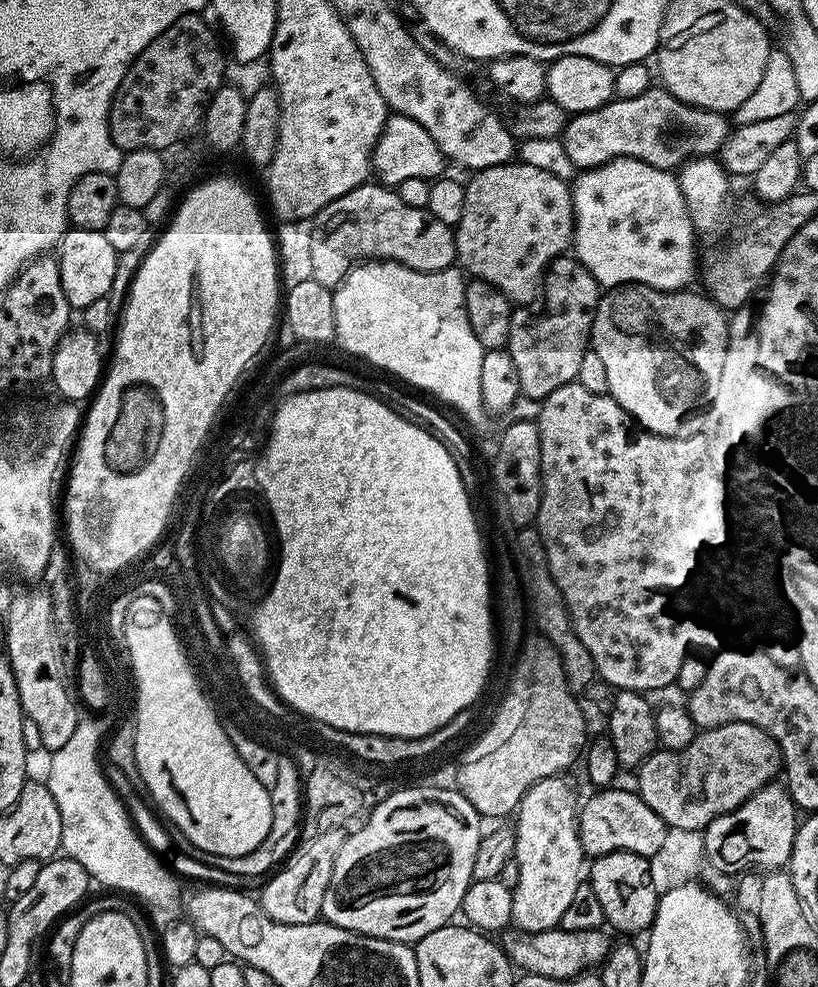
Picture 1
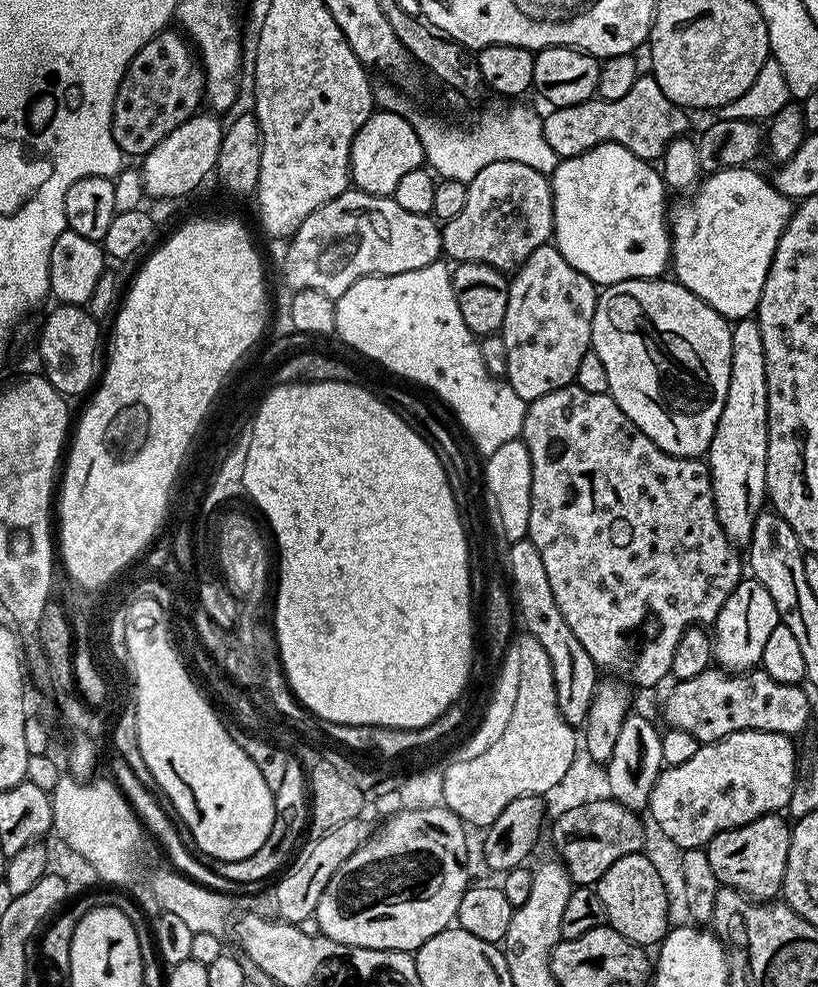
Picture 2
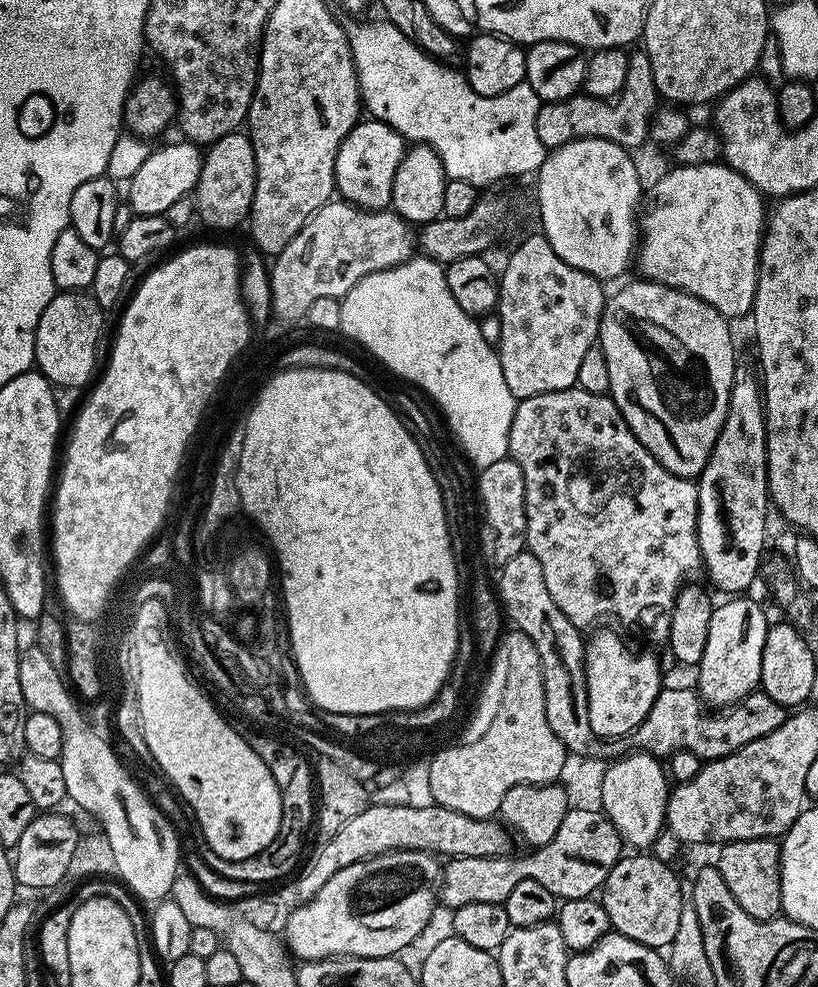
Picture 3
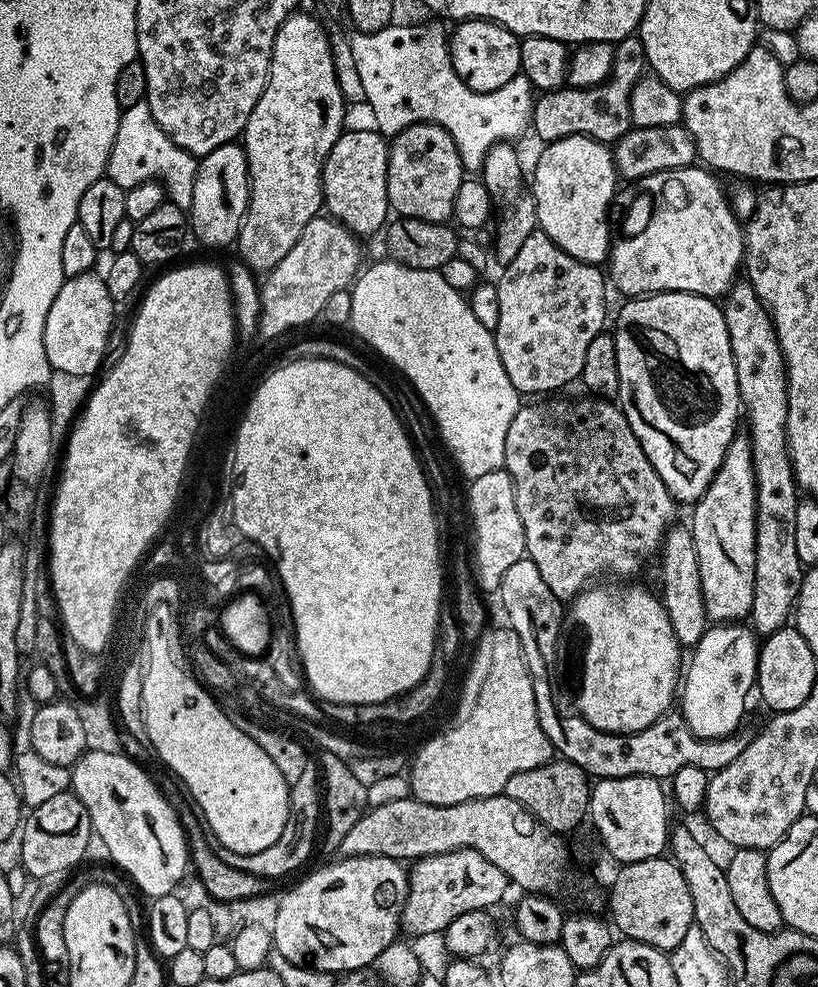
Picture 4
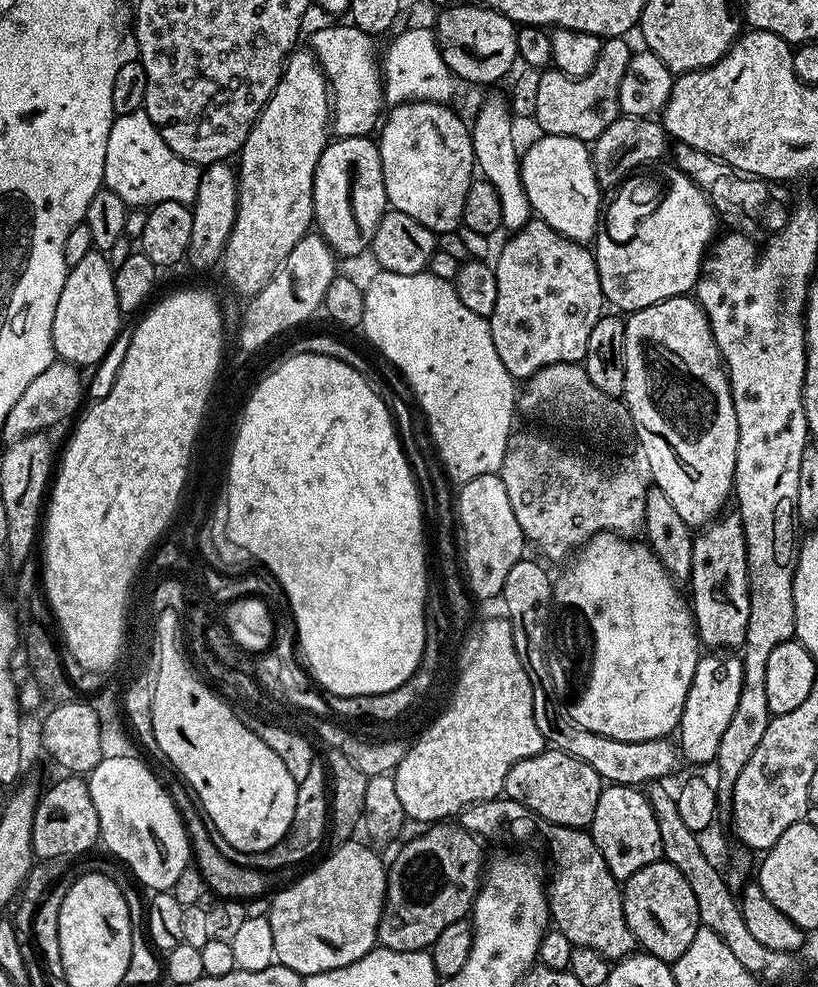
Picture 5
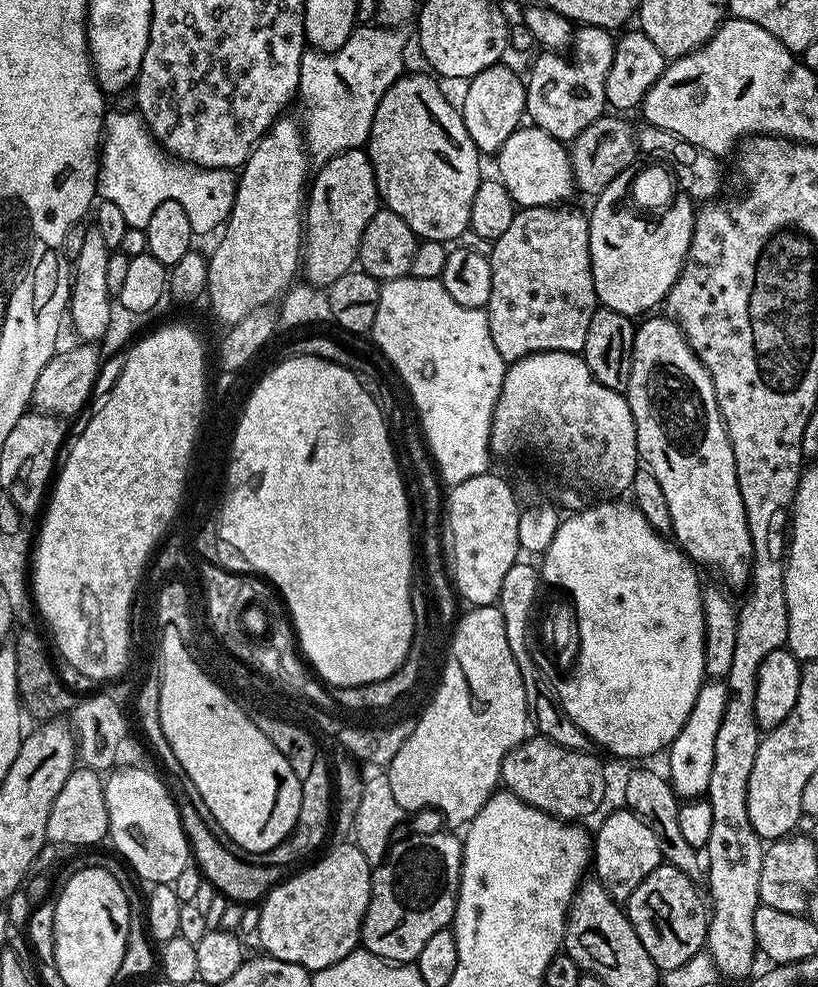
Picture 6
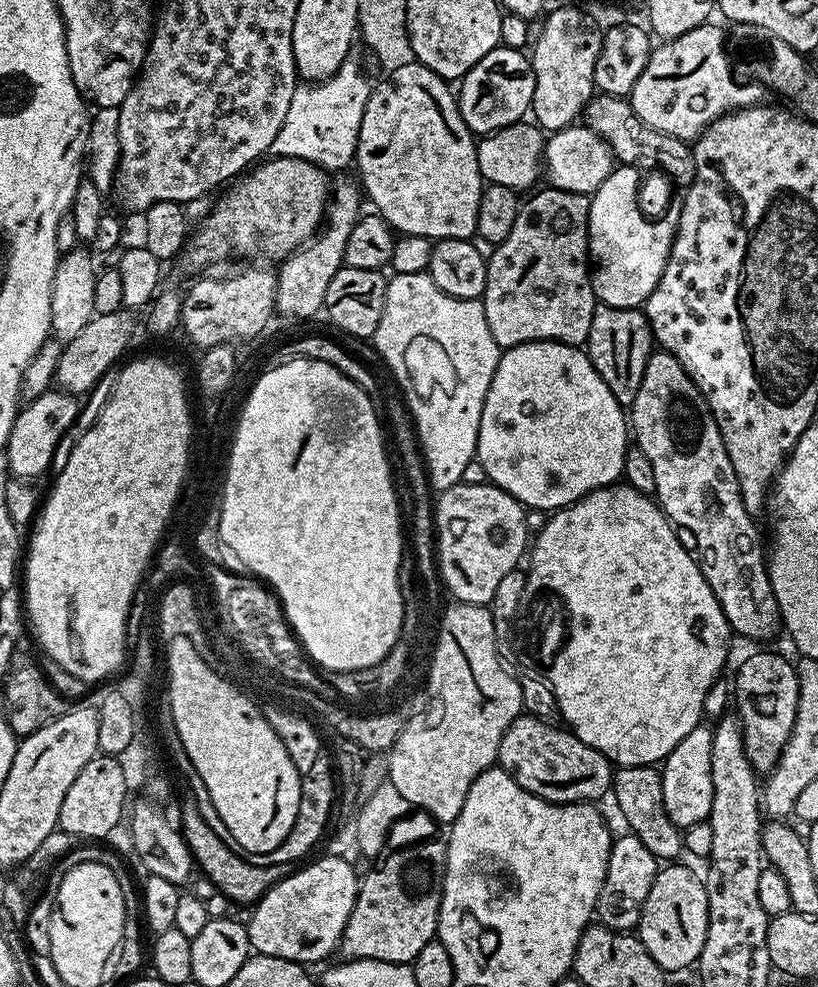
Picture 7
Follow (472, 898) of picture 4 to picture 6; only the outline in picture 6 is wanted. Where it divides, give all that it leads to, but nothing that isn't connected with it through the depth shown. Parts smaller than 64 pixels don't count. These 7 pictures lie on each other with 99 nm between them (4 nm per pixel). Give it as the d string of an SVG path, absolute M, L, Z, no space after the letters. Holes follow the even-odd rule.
M424 832L421 836L397 839L389 847L384 861L372 869L372 893L370 906L360 928L360 944L363 951L373 952L378 958L394 964L410 964L426 946L426 941L438 930L449 927L456 913L460 893L460 867L464 861L464 845L461 837L448 832Z

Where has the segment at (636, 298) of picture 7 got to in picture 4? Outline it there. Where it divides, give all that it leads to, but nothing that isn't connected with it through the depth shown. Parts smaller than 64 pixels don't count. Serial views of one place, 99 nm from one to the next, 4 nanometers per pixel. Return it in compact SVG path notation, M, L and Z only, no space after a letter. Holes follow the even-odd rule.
M704 166L675 168L651 177L650 184L660 188L654 192L654 218L642 234L634 234L627 243L617 239L606 261L611 283L613 280L617 290L625 292L625 297L650 296L654 292L693 292L699 296L720 298L731 289L737 279L736 271L741 271L744 262L744 229L732 212L729 197L715 178Z

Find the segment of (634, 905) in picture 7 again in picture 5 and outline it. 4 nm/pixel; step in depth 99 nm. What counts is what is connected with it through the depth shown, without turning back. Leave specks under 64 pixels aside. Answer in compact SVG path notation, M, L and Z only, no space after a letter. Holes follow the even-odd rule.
M608 784L601 787L598 806L594 806L594 818L590 831L610 874L623 882L630 879L642 866L650 866L663 857L662 834L658 834L658 822L647 795L631 784Z

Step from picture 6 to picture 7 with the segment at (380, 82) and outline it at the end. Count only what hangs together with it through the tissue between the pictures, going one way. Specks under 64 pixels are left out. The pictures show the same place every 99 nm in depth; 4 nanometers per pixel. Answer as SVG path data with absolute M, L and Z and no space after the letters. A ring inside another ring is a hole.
M354 58L344 60L330 79L297 85L285 121L271 142L272 156L298 157L310 161L327 172L340 170L353 163L356 157L358 132L362 115L372 89Z

